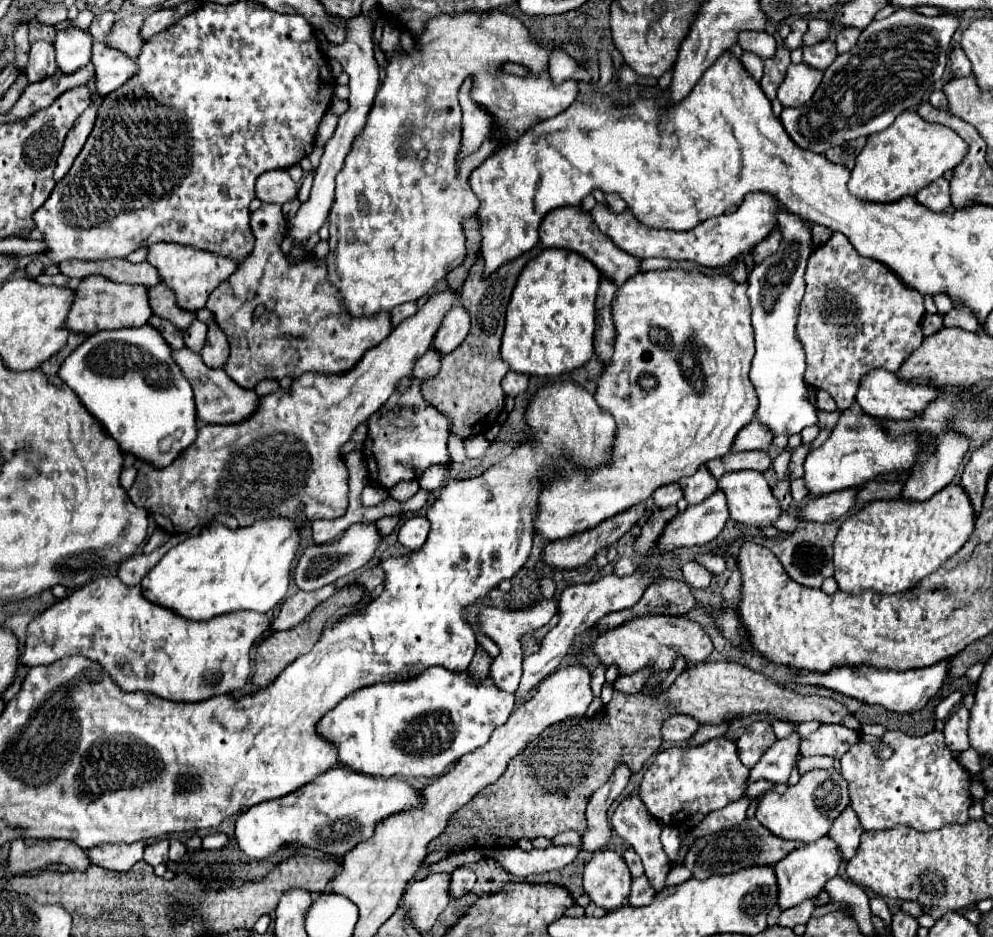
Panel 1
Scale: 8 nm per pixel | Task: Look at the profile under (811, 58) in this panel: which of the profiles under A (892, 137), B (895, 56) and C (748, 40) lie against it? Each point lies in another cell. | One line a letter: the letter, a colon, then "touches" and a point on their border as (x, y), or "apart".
A: apart
B: touches (831, 63)
C: apart

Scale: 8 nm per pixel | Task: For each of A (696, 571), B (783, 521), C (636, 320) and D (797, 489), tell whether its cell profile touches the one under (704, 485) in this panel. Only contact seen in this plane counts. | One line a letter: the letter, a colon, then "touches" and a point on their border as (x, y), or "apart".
A: apart
B: apart
C: touches (692, 474)
D: apart

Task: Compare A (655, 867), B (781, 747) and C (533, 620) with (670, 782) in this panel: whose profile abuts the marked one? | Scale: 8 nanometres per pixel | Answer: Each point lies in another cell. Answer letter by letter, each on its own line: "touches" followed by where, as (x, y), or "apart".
A: touches (647, 809)
B: touches (748, 777)
C: apart

